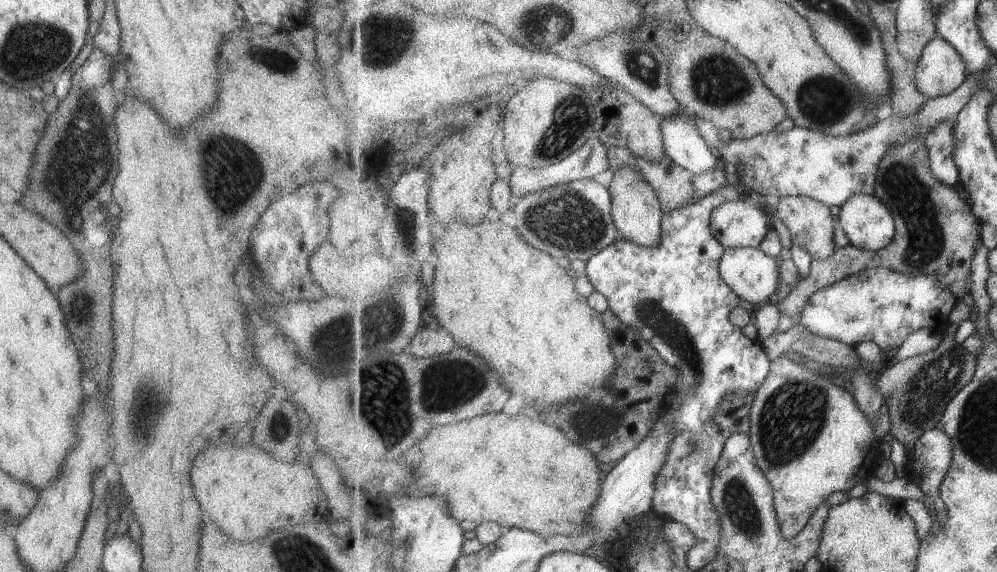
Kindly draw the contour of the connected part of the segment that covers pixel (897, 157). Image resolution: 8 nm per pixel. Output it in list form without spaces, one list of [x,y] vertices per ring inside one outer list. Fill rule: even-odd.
[[[917,135],[910,138],[905,144],[895,145],[880,160],[879,172],[876,178],[876,196],[879,197],[891,210],[896,218],[896,235],[891,244],[878,251],[866,251],[857,248],[852,242],[849,246],[837,247],[836,251],[827,258],[813,259],[809,274],[800,279],[800,283],[779,303],[780,312],[791,318],[793,326],[800,322],[803,309],[807,306],[809,298],[818,290],[835,284],[852,274],[865,269],[888,268],[909,276],[933,275],[943,286],[951,289],[959,299],[965,294],[971,294],[971,284],[967,284],[972,276],[973,259],[976,253],[978,240],[981,239],[981,222],[973,212],[969,200],[965,200],[957,187],[948,185],[932,173],[930,169],[927,138]]]

